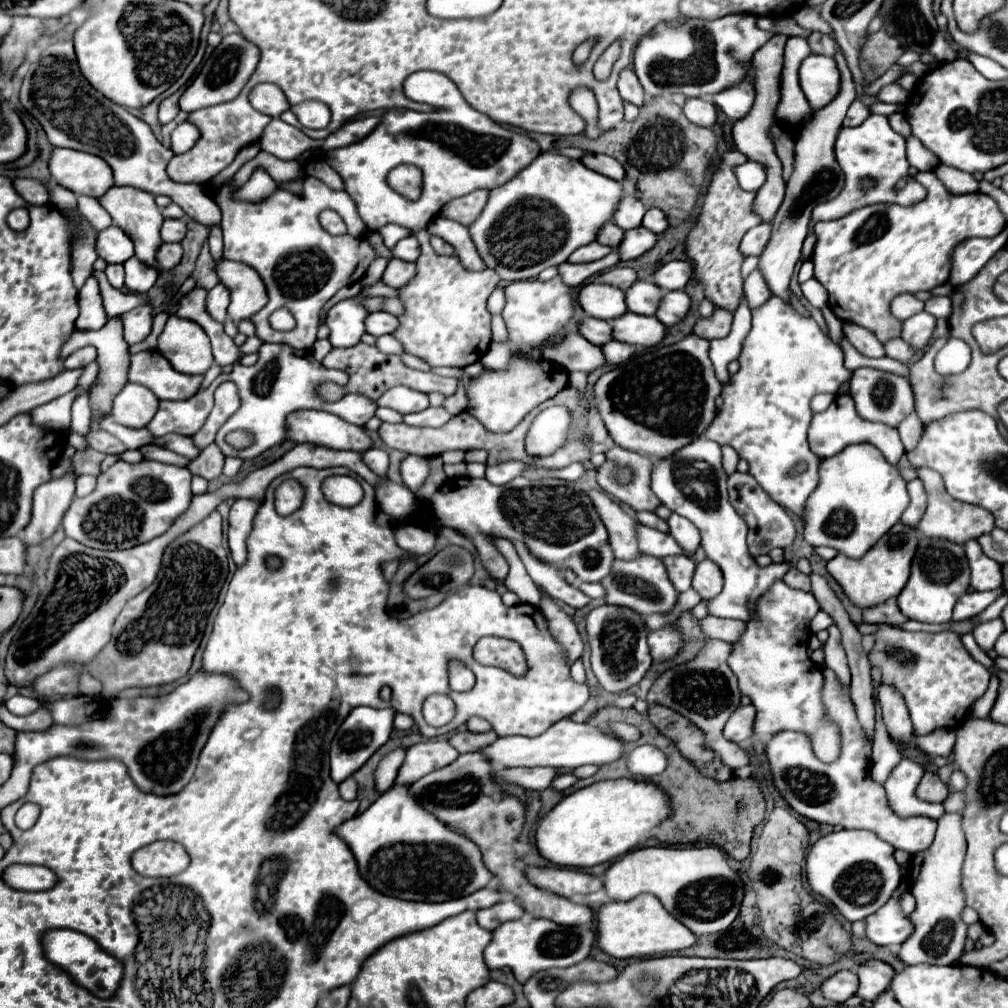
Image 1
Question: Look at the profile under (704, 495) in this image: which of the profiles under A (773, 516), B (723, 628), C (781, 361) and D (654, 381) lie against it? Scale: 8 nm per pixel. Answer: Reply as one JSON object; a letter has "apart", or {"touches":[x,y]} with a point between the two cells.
{"A":{"touches":[741,517]},"B":{"touches":[726,617]},"C":{"touches":[713,441]},"D":{"touches":[680,449]}}

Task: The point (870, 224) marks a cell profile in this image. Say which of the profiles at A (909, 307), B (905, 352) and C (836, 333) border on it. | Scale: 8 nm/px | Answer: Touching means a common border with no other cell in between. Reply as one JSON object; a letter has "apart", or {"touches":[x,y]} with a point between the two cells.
{"A":{"touches":[891,302]},"B":{"touches":[890,339]},"C":{"touches":[834,313]}}

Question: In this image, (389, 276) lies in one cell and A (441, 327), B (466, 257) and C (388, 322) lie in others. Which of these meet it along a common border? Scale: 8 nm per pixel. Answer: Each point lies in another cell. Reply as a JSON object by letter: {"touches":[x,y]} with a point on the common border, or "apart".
{"A":{"touches":[412,277]},"B":"apart","C":"apart"}

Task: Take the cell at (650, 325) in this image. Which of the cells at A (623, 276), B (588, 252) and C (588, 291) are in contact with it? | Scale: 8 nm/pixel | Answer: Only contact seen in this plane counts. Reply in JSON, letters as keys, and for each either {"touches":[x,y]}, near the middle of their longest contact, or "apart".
{"A":"apart","B":"apart","C":{"touches":[617,316]}}

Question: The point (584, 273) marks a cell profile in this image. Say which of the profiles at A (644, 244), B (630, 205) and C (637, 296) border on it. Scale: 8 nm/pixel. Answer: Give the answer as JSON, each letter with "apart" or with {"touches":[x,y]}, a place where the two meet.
{"A":{"touches":[618,255]},"B":"apart","C":"apart"}

